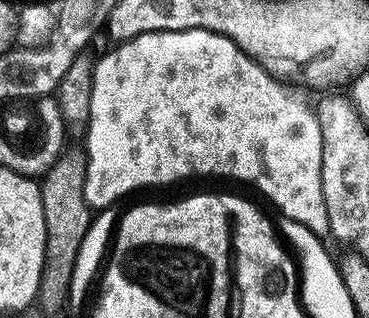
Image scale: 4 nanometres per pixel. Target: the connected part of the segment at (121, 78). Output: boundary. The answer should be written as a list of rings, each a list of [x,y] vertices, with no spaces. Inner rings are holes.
[[[200,28],[150,32],[114,47],[95,63],[91,118],[85,127],[85,198],[92,210],[107,208],[118,196],[150,184],[171,184],[186,176],[232,176],[260,188],[284,217],[304,223],[319,237],[331,236],[325,194],[321,190],[321,126],[310,103],[298,100],[284,81],[268,74],[220,32]]]

